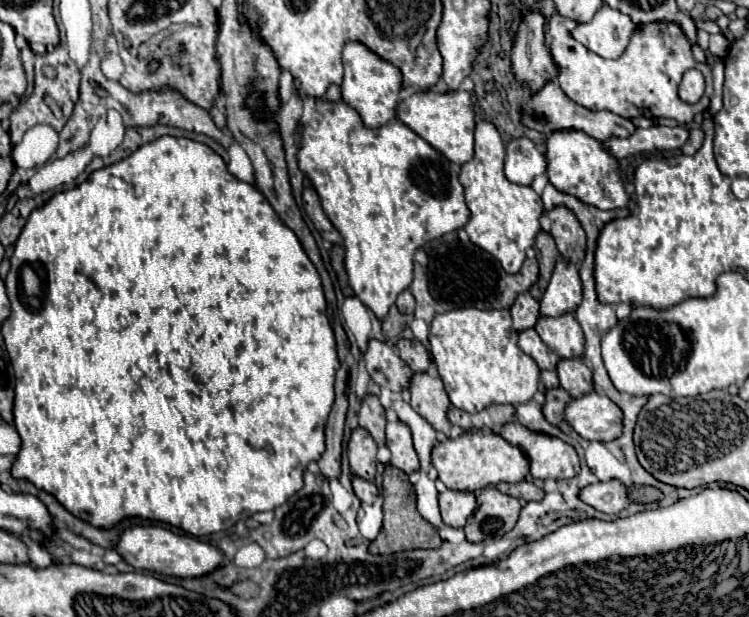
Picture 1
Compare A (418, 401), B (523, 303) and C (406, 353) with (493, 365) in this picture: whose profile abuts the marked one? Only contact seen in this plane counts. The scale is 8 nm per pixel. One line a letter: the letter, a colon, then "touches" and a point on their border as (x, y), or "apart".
A: touches (444, 387)
B: touches (512, 322)
C: touches (430, 356)

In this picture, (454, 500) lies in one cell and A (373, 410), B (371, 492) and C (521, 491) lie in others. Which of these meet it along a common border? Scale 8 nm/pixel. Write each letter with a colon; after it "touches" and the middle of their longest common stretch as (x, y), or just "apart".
A: apart
B: apart
C: apart

